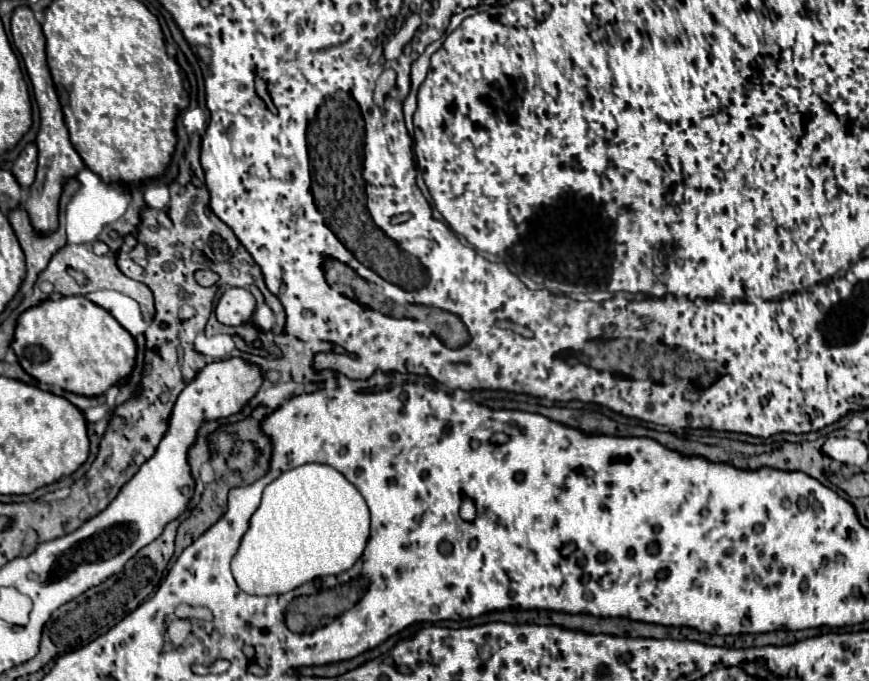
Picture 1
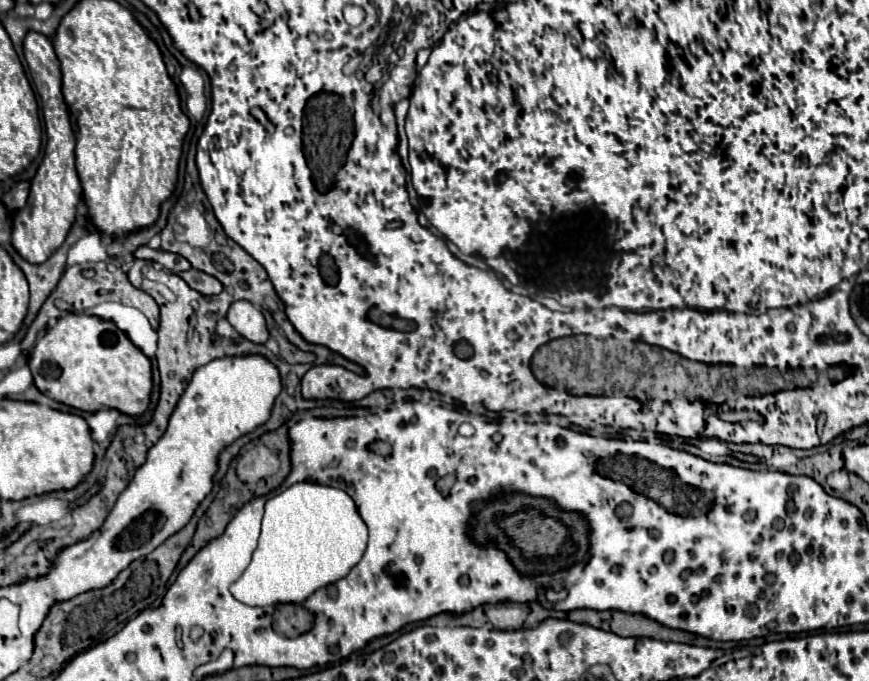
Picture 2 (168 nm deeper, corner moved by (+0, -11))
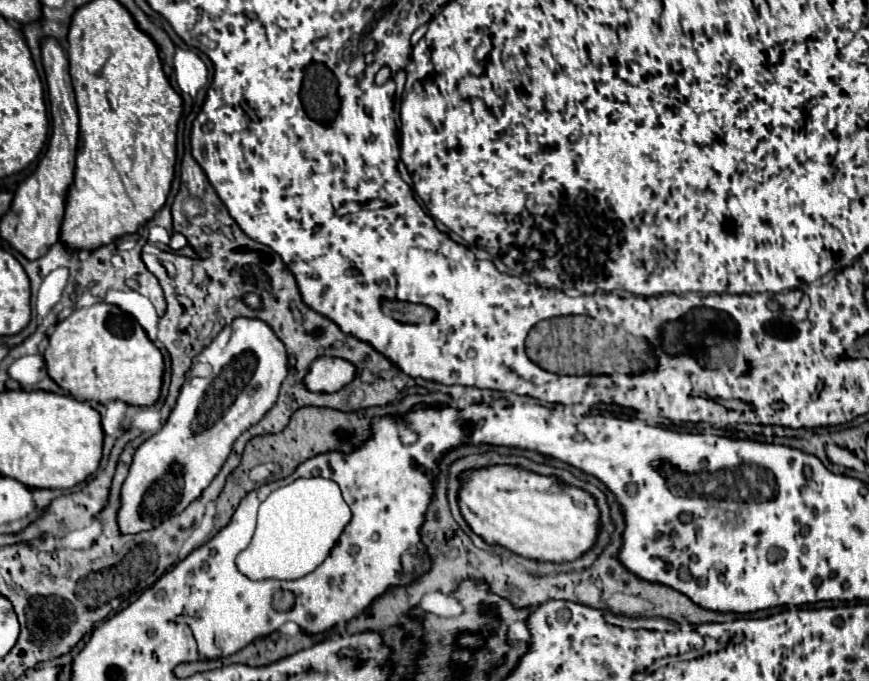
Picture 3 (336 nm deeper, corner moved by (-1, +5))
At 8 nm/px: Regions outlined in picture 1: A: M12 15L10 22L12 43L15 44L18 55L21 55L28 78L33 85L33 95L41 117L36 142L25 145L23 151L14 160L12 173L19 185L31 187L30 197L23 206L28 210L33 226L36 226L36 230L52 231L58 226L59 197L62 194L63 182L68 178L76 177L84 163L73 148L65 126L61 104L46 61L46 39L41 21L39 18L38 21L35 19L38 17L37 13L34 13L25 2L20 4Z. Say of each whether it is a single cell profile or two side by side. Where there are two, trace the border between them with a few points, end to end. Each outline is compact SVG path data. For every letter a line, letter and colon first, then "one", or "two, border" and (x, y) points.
A: two, border (36, 142), (37, 165), (31, 185)

